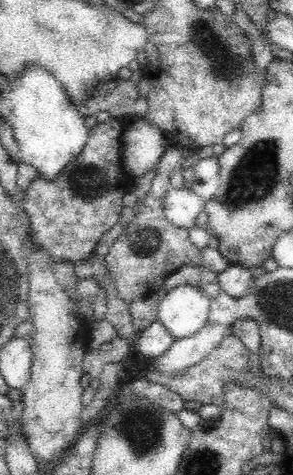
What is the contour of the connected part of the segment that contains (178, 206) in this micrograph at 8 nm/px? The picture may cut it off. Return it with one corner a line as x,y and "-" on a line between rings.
171,187
163,197
163,209
168,222
185,229
195,226
195,219
205,206
203,199
187,188

